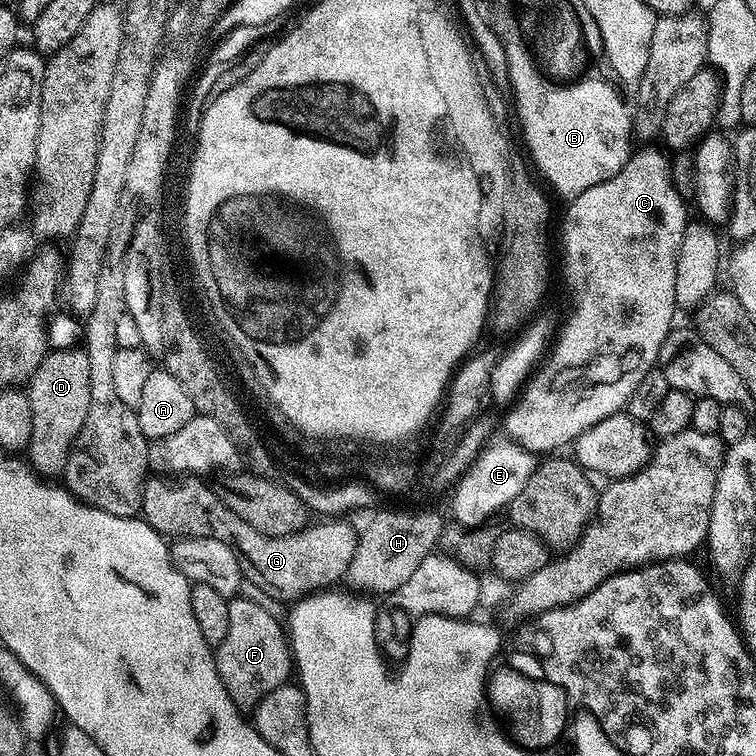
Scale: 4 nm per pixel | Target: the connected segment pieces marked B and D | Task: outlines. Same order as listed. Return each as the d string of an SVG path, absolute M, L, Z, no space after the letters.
M508 42L504 49L510 81L515 81L520 98L528 140L535 149L535 163L551 191L557 195L566 192L577 196L582 190L590 190L590 186L598 186L598 182L606 182L618 174L634 151L632 116L624 116L628 105L616 104L616 99L610 97L596 96L592 86L560 91L538 67L527 44Z
M83 347L49 351L28 381L26 395L32 411L27 463L41 478L63 477L72 443L78 438L90 410L90 360Z

